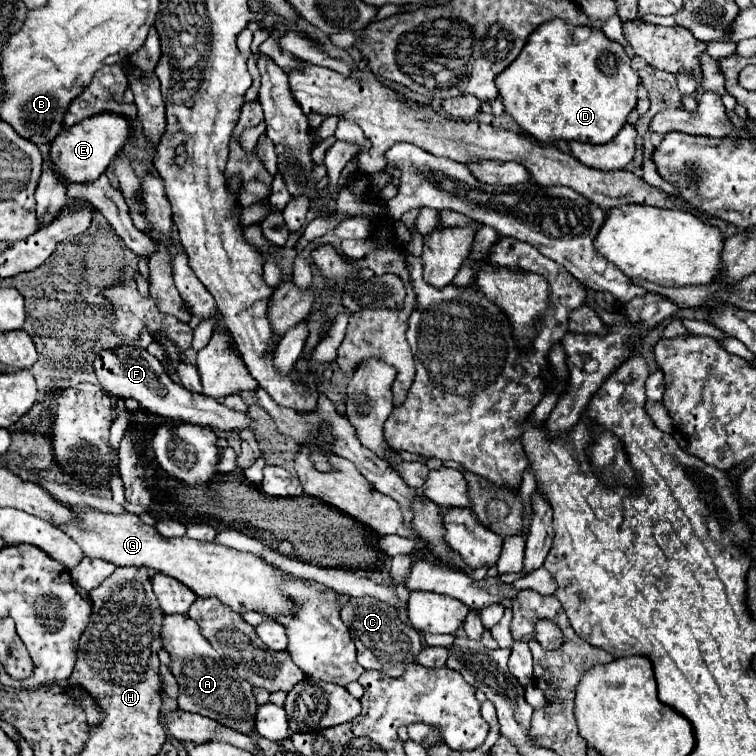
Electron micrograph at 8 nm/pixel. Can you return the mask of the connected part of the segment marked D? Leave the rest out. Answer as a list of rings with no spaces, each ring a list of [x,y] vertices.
[[[548,20],[530,34],[520,56],[496,76],[496,88],[500,92],[506,114],[510,114],[524,132],[540,142],[576,140],[586,144],[606,144],[626,124],[626,116],[636,108],[638,74],[630,68],[630,56],[626,48],[604,36],[602,30],[592,26],[572,26],[562,20]]]

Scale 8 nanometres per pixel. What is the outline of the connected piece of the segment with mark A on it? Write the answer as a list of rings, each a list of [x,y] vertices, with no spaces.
[[[164,614],[162,622],[162,648],[170,654],[170,672],[178,682],[178,708],[186,712],[196,712],[200,716],[212,718],[218,724],[238,730],[242,734],[252,734],[252,720],[256,718],[256,700],[252,686],[242,680],[232,666],[228,666],[218,652],[204,640],[198,624],[186,614]]]

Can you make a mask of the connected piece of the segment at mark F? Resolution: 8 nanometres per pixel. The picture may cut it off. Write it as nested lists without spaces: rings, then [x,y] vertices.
[[[122,350],[114,352],[100,352],[94,360],[94,370],[98,376],[98,382],[104,390],[118,398],[134,398],[140,402],[142,408],[146,408],[152,414],[158,414],[168,420],[180,420],[196,426],[206,426],[220,432],[242,432],[250,426],[252,418],[246,412],[236,412],[226,408],[224,404],[204,396],[194,394],[186,390],[184,386],[172,382],[168,374],[164,372],[158,358],[148,354],[146,350],[132,350],[132,354],[126,354]]]

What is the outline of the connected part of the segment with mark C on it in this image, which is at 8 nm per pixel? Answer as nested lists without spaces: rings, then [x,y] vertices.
[[[362,596],[362,598],[350,598],[342,608],[340,608],[342,622],[350,628],[352,640],[356,642],[356,658],[358,664],[366,670],[382,670],[388,676],[402,676],[404,674],[404,664],[412,662],[414,656],[422,650],[420,634],[414,628],[408,628],[400,618],[398,612],[390,606],[384,604],[372,596]]]

